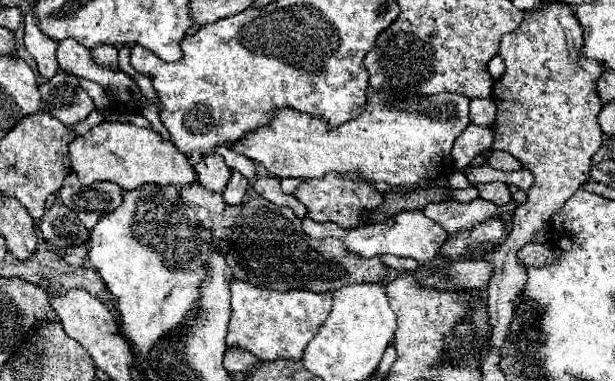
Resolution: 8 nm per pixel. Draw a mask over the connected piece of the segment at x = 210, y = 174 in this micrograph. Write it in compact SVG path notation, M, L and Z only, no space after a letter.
M217 153L203 155L195 165L195 173L197 173L197 183L215 193L221 193L231 177L231 169L225 165L225 159Z

